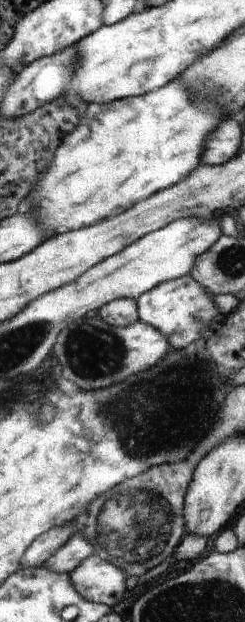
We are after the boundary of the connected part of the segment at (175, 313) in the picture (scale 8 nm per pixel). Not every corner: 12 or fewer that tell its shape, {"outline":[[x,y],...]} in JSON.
{"outline":[[190,275],[137,298],[138,320],[172,348],[214,331],[212,293]]}

